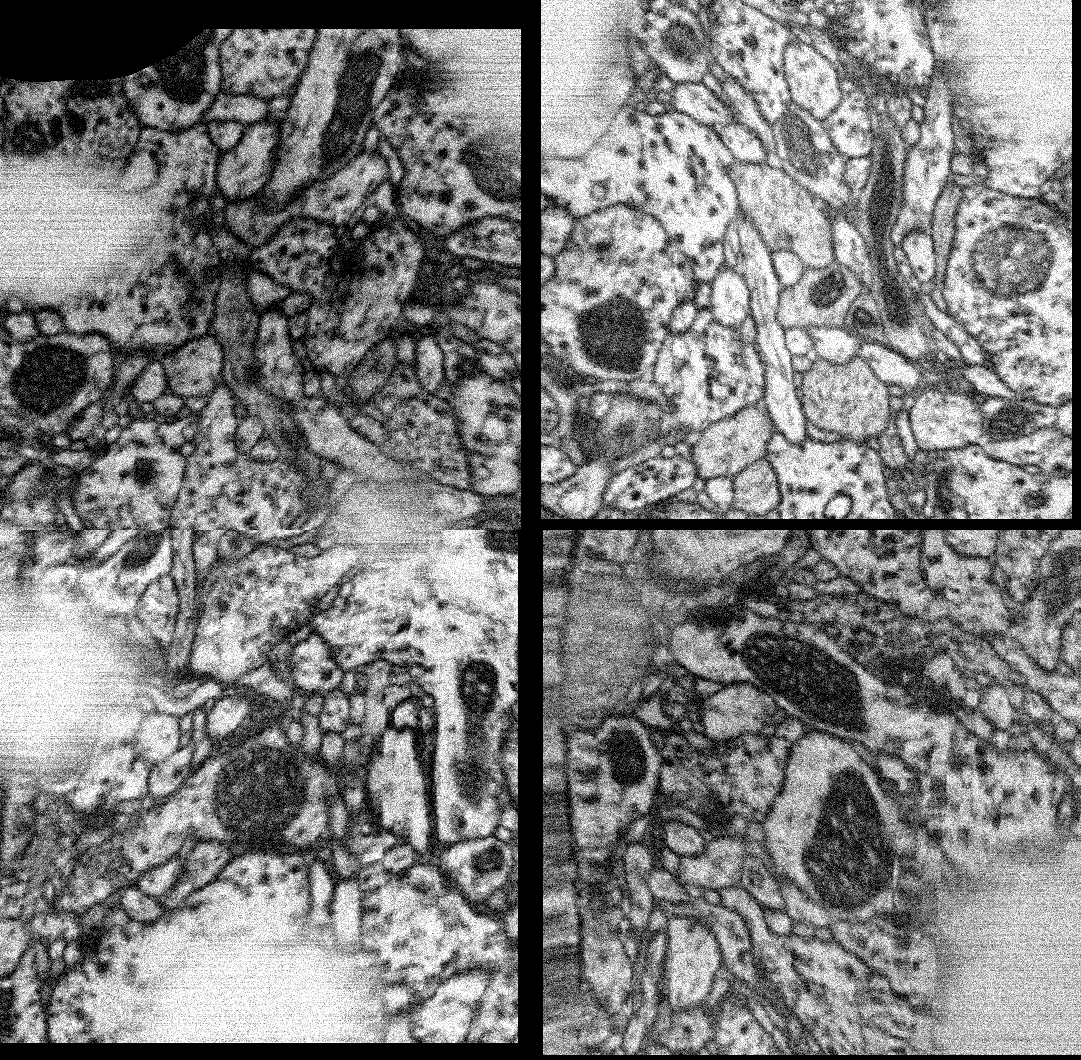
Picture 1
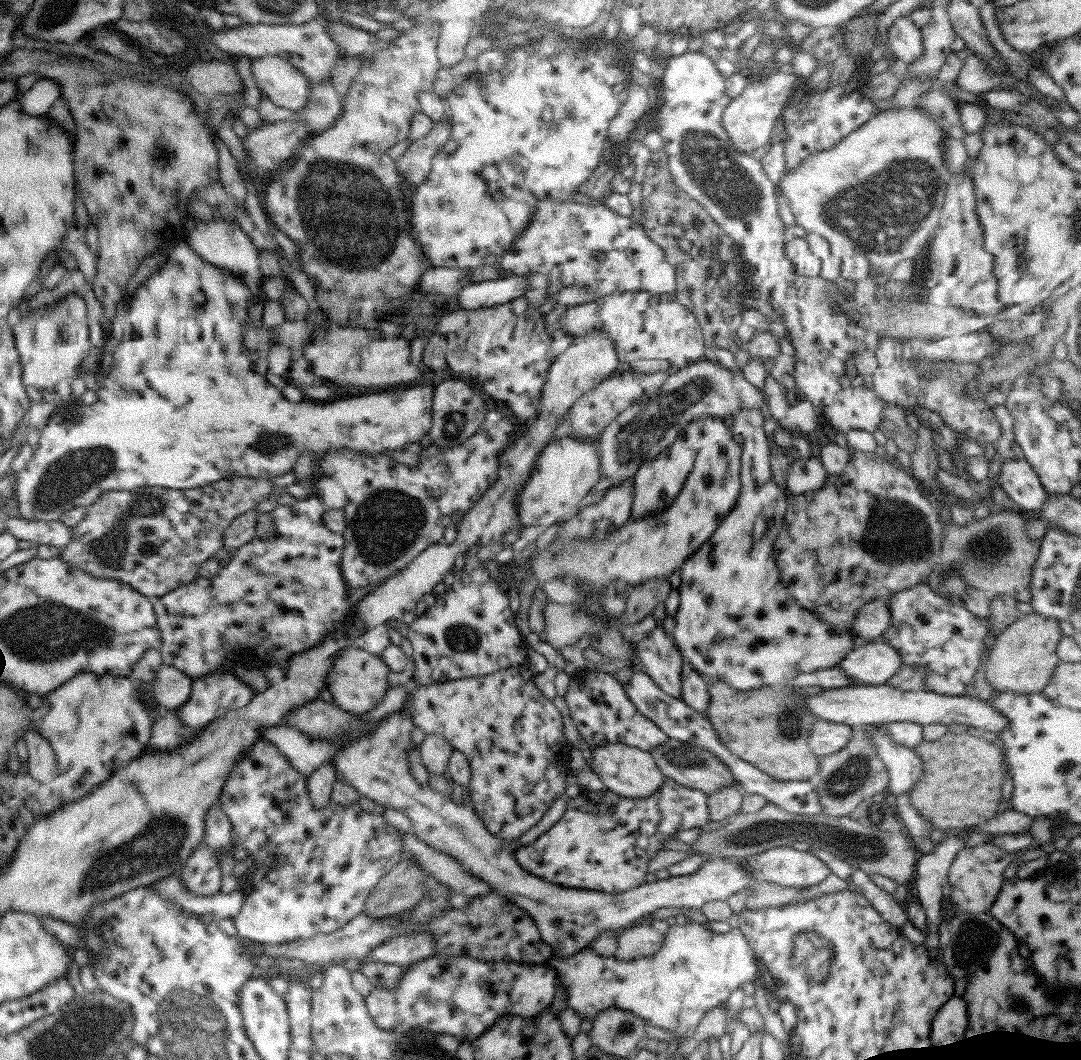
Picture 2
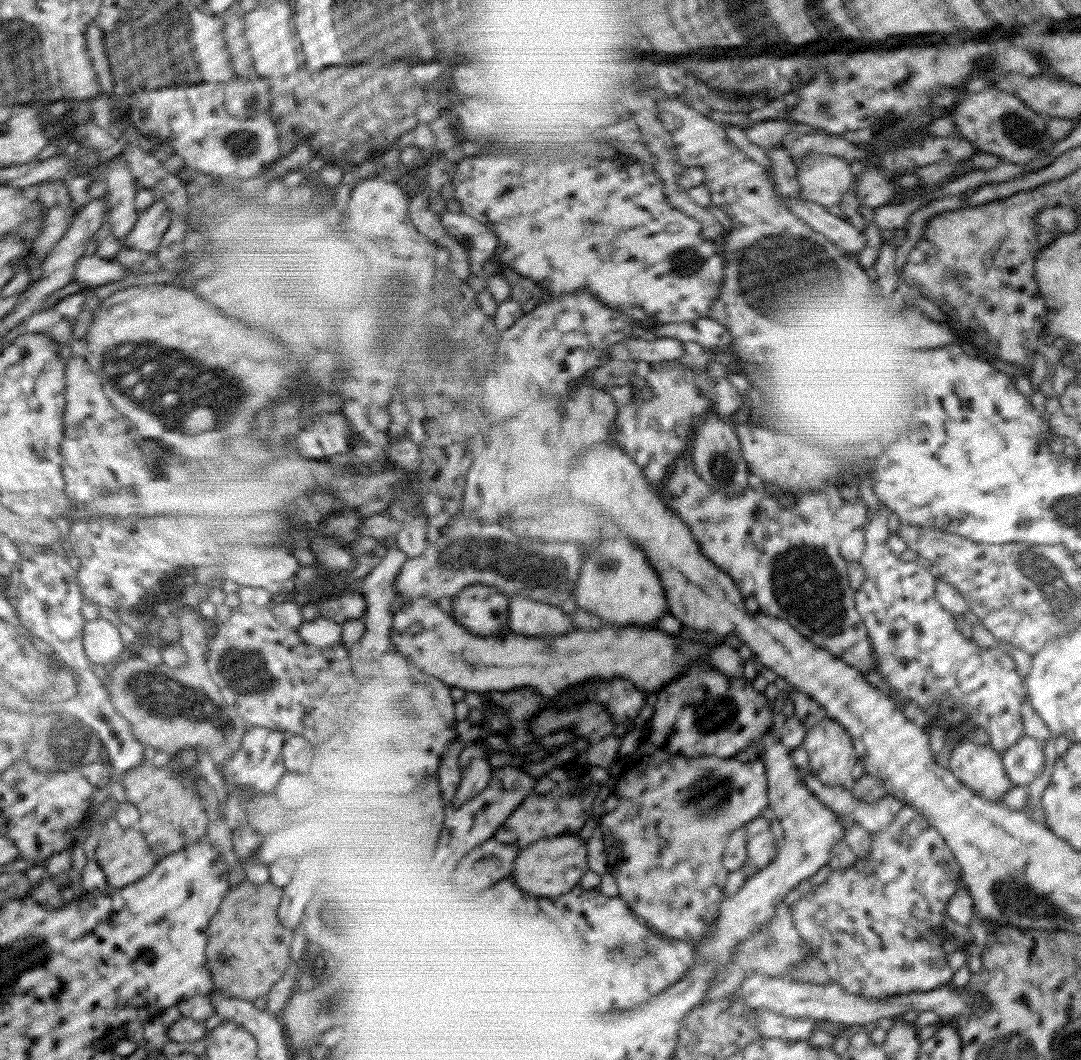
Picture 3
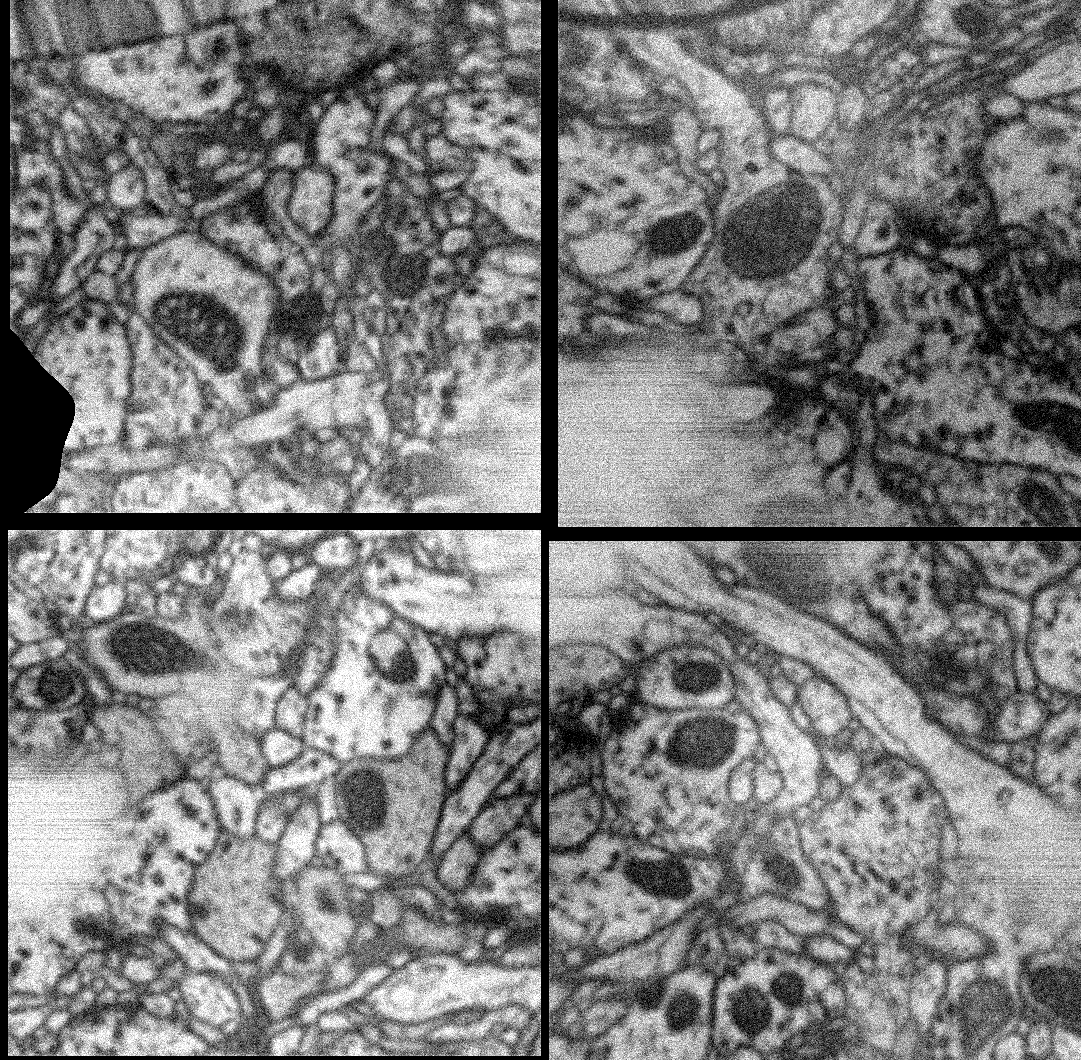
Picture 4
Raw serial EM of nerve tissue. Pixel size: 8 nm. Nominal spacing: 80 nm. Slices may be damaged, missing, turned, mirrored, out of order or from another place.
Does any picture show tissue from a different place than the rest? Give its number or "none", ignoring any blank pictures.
none

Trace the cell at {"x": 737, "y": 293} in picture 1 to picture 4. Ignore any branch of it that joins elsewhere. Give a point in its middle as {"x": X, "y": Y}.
{"x": 280, "y": 749}

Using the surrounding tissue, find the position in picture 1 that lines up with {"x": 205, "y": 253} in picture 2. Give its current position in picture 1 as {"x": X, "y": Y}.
{"x": 315, "y": 643}

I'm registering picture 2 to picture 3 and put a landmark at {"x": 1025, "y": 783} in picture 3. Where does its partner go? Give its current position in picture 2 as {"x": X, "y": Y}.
{"x": 173, "y": 707}

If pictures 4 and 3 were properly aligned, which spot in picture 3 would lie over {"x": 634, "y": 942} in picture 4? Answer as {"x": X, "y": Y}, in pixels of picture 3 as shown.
{"x": 607, "y": 1016}

